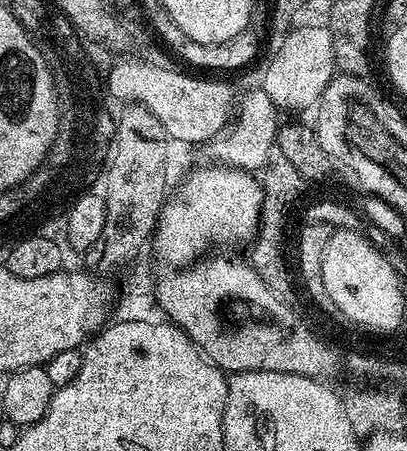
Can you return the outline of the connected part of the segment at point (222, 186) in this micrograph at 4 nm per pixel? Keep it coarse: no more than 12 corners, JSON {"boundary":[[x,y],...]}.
{"boundary":[[199,166],[164,203],[152,248],[171,269],[253,241],[262,184]]}

